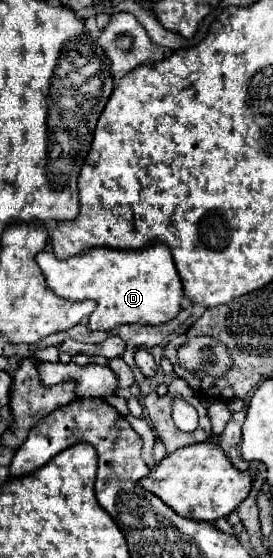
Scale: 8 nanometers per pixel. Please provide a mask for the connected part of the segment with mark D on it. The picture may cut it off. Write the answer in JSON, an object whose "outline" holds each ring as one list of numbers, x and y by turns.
{"outline":[[157,242,145,250,111,250,111,248,93,248,83,252,81,256,73,256,67,260,57,260,53,252,39,252,37,264,47,280,47,286,61,298,69,300,85,300,91,298,97,302,95,312,91,314,91,330,113,330,121,324,163,324,173,320,181,310,183,288,181,280,171,256,171,250]]}

